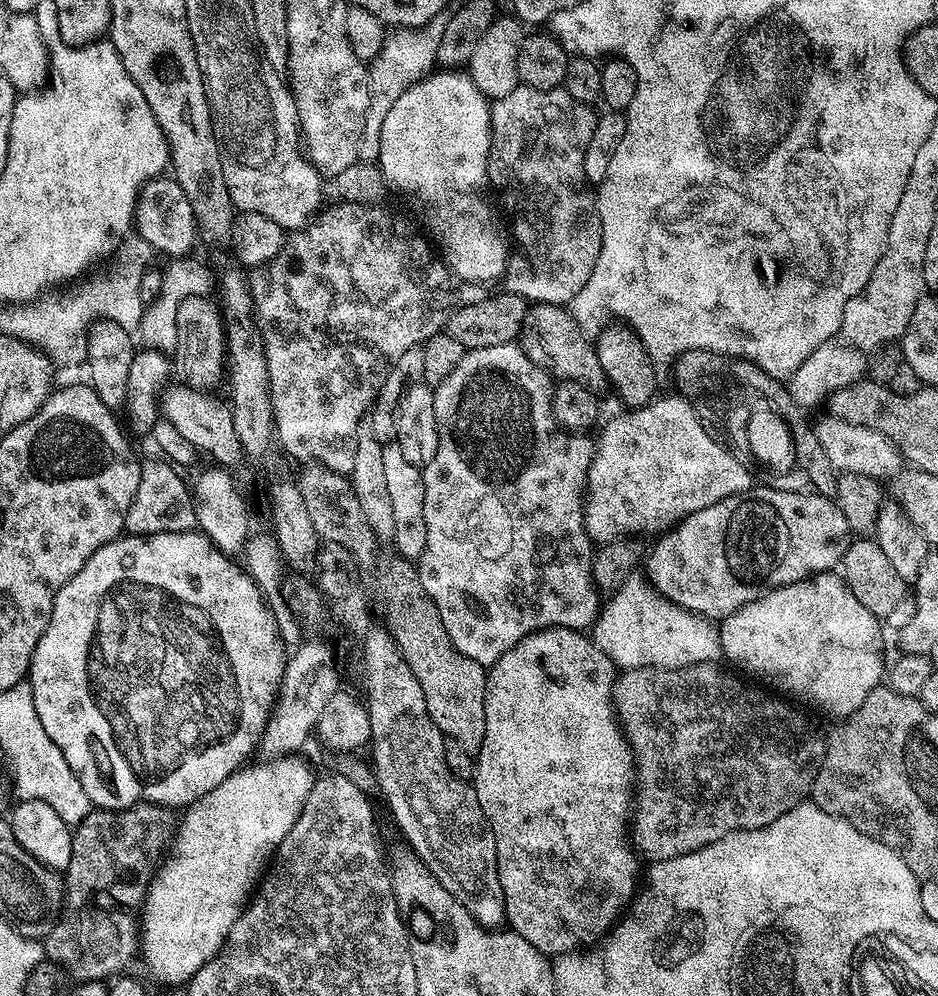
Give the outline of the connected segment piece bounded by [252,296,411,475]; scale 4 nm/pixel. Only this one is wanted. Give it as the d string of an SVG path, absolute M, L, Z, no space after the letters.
M260 296L260 300L252 300L256 307L256 323L260 325L260 333L264 335L266 362L270 374L271 402L274 406L277 441L290 454L294 454L299 462L317 462L328 469L349 475L354 468L355 451L357 450L357 426L365 417L365 412L372 400L384 388L384 379L394 365L405 359L411 352L407 348L380 348L380 344L368 344L368 340L356 340L352 344L352 324L336 324L336 296Z

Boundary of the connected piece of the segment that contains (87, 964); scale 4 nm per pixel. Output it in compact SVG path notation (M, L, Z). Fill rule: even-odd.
M65 868L65 895L62 923L49 929L46 939L46 954L51 961L64 966L77 964L86 971L90 980L102 980L125 973L126 969L141 951L141 931L139 921L128 912L118 914L98 914L87 912L90 901L80 888L72 888L72 870ZM67 950L67 951L66 951Z

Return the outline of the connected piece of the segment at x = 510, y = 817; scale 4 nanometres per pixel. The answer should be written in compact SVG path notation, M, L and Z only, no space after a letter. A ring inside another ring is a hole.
M543 628L542 631L530 634L522 638L522 642L508 648L506 654L495 660L486 672L486 730L475 753L476 797L482 806L482 814L492 828L491 844L496 848L498 882L502 882L504 919L507 927L526 938L530 946L534 946L549 958L565 956L567 952L577 951L581 946L592 946L603 941L612 932L617 921L625 915L624 907L631 902L632 895L636 892L636 883L640 880L641 857L628 852L624 840L621 840L624 834L625 801L628 800L631 765L628 748L617 732L609 707L609 684L612 683L612 675L617 671L612 659L596 645L591 635L575 628Z

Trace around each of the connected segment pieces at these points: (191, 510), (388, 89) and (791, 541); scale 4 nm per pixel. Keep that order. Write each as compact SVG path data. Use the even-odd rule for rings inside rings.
M146 460L141 465L138 491L124 523L125 531L131 535L191 532L197 527L196 507L189 485L171 463L159 460Z
M443 23L425 24L423 28L401 28L393 31L384 41L384 48L370 62L368 68L368 89L370 89L370 106L366 110L366 122L362 138L358 142L358 157L364 162L376 162L380 158L380 135L382 122L390 108L406 94L411 84L417 84L437 67L436 51Z
M753 486L747 492L714 502L714 506L690 514L661 536L664 537L653 546L648 556L648 583L669 603L713 622L734 614L773 588L806 580L822 572L832 572L835 564L843 561L850 543L846 518L829 497L783 492L770 486Z

